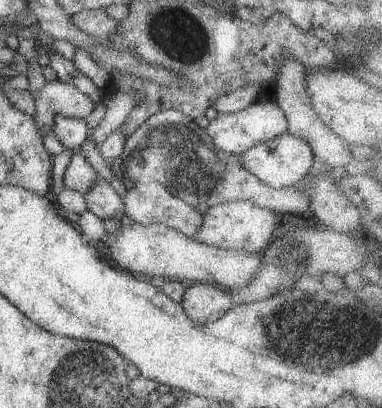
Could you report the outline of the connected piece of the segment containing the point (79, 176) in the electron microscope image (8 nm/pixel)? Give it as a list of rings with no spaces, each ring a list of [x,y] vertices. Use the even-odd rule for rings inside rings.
[[[81,148],[73,151],[72,162],[68,165],[68,169],[64,171],[64,186],[70,187],[72,191],[78,191],[85,194],[94,187],[98,173],[94,169],[94,165],[86,159],[86,155],[82,153]]]

